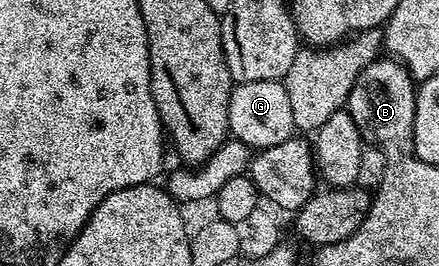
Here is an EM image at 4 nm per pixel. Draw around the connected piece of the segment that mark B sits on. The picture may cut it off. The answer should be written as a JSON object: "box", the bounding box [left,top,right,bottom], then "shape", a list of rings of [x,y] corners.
{"box":[346,56,417,163],"shape":[[[381,56],[370,63],[354,80],[346,103],[348,115],[358,124],[358,132],[369,147],[377,146],[388,157],[389,163],[412,162],[416,155],[412,152],[414,140],[414,104],[417,83],[407,68],[388,56]]]}

